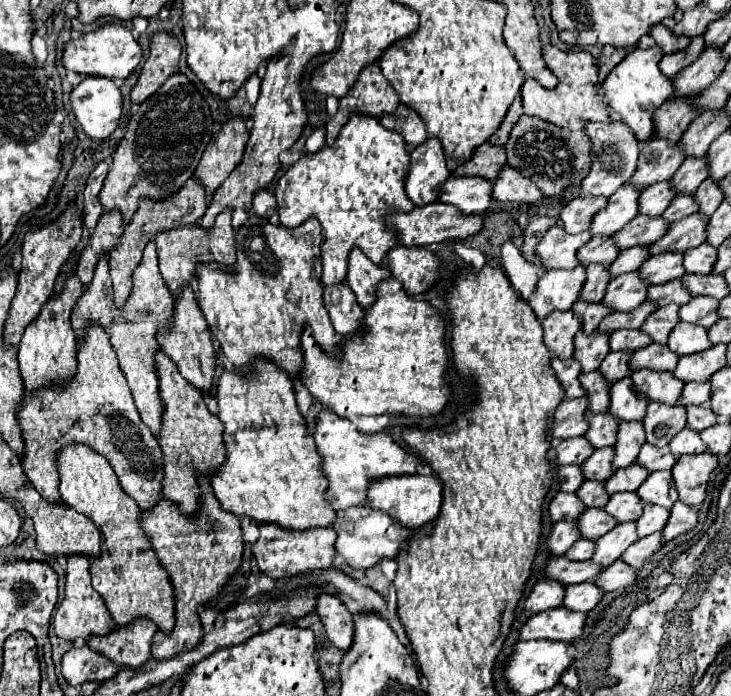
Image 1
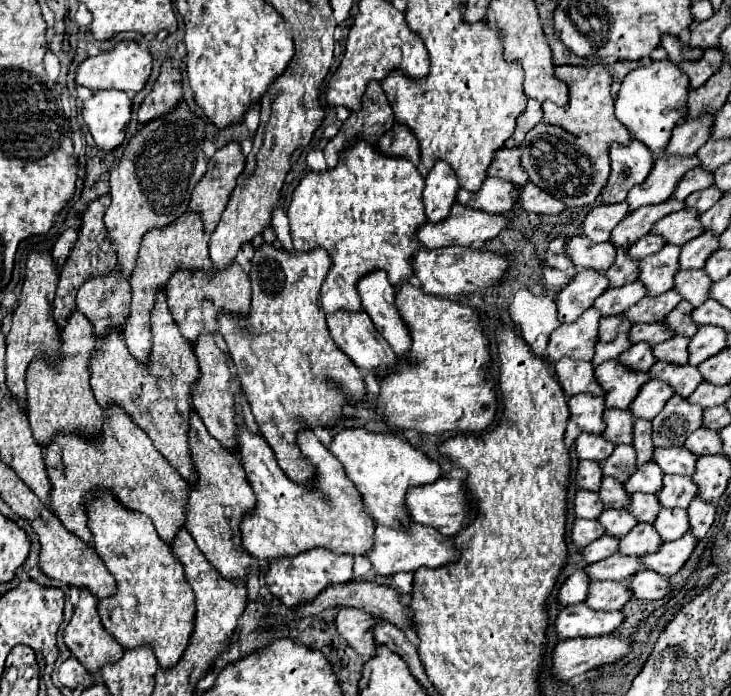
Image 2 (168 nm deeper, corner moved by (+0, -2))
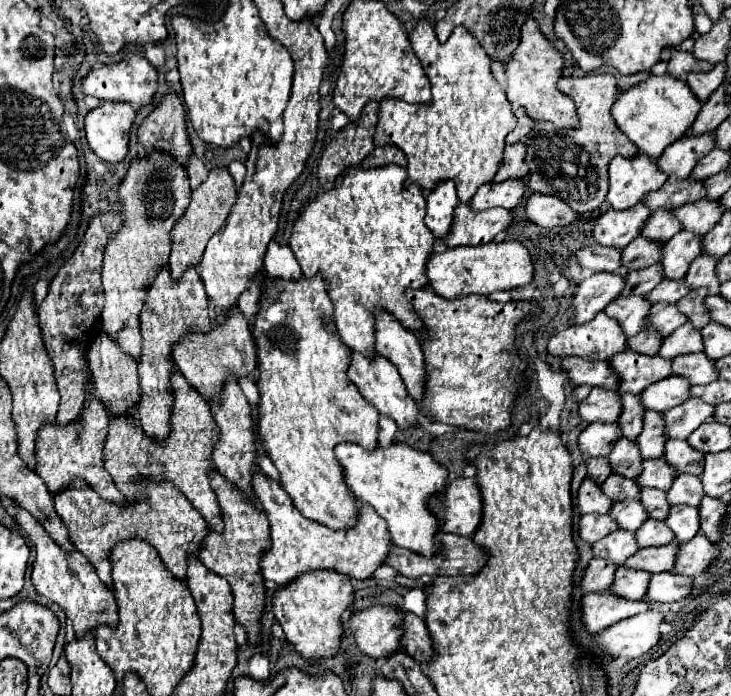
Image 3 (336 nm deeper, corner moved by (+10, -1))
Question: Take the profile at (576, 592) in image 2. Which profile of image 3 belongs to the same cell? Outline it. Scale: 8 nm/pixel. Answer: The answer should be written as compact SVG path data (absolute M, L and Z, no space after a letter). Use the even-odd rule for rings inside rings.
M591 559L587 569L583 571L583 577L579 581L579 589L583 593L605 591L609 587L609 583L613 581L615 569L617 569L615 563L605 563L603 559Z

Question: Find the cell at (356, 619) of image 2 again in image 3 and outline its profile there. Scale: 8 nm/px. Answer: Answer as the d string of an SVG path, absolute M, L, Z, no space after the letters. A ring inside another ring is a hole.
M373 605L363 611L355 611L345 627L355 639L361 653L379 659L397 651L401 639L401 613L393 607Z

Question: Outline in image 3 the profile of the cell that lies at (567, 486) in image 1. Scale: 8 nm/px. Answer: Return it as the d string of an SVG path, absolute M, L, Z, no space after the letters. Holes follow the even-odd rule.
M591 457L587 459L587 477L601 485L611 475L611 467L605 457Z

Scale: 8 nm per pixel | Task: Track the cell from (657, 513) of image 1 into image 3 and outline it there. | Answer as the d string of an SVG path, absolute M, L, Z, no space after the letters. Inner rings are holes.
M671 505L665 525L675 533L677 543L689 541L699 531L699 515L697 507L679 507Z

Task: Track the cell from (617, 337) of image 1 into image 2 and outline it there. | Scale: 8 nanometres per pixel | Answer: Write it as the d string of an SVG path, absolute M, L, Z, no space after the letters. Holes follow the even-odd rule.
M649 322L649 324L635 324L631 328L631 342L649 342L651 346L669 340L675 332L667 328L665 322Z

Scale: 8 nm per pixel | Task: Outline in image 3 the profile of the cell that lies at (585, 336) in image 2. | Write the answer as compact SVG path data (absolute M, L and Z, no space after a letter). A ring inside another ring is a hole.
M601 311L587 323L571 325L553 333L547 343L547 353L553 357L577 355L599 361L625 351L625 343L627 337L623 335L619 323Z

